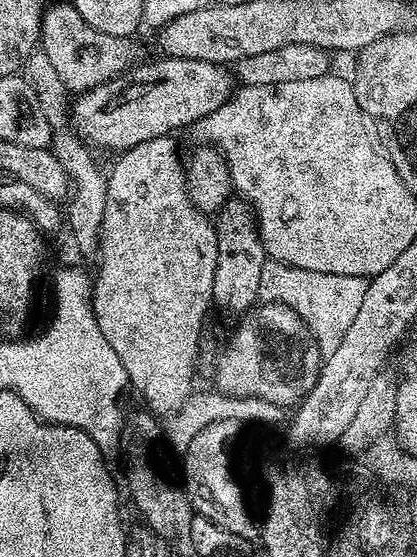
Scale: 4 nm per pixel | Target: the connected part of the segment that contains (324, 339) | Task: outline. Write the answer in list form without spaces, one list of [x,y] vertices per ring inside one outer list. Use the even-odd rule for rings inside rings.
[[[271,258],[265,259],[260,279],[259,299],[290,306],[306,322],[320,347],[321,357],[327,358],[338,350],[346,330],[354,323],[362,298],[366,298],[368,280],[362,276],[346,274],[318,274],[318,270],[302,270],[298,266],[283,264]]]

